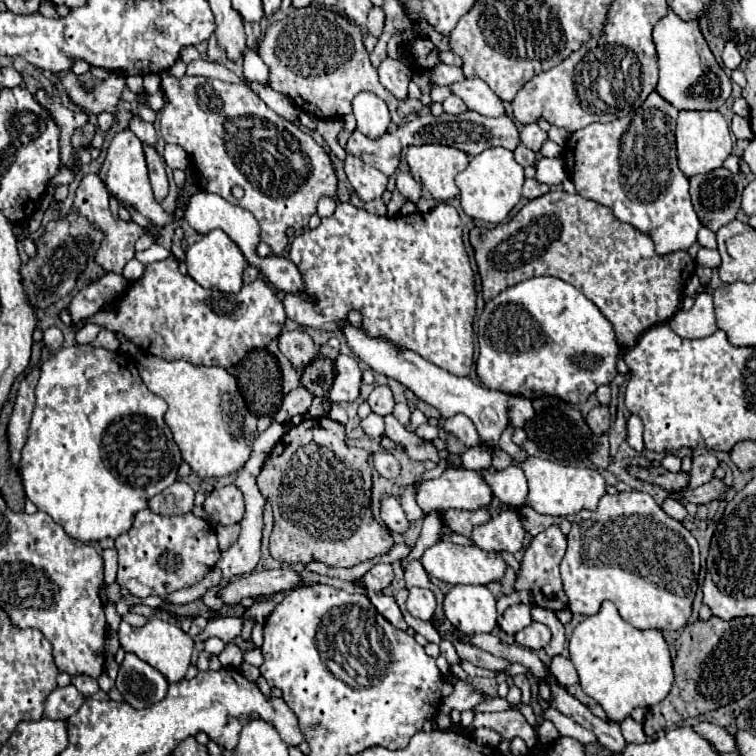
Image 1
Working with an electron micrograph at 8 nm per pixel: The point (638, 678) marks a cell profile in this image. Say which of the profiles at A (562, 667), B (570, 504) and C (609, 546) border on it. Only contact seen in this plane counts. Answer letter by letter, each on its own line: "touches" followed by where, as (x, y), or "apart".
A: touches (575, 668)
B: apart
C: touches (622, 618)

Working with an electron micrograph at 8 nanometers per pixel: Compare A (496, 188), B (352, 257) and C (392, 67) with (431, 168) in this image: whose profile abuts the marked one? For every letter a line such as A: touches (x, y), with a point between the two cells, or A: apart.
A: touches (455, 177)
B: touches (444, 201)
C: apart

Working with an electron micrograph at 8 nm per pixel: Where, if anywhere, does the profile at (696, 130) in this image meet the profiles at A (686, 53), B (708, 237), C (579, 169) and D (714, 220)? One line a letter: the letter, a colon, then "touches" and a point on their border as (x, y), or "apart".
A: touches (698, 110)
B: apart
C: touches (676, 148)
D: touches (705, 172)

